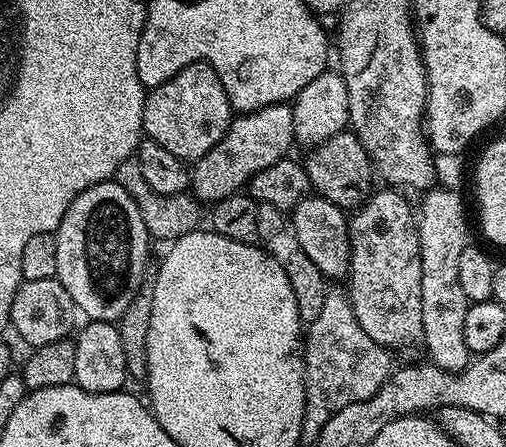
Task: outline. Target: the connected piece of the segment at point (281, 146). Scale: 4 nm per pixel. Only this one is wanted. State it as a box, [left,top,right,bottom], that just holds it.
[190,103,295,205]

